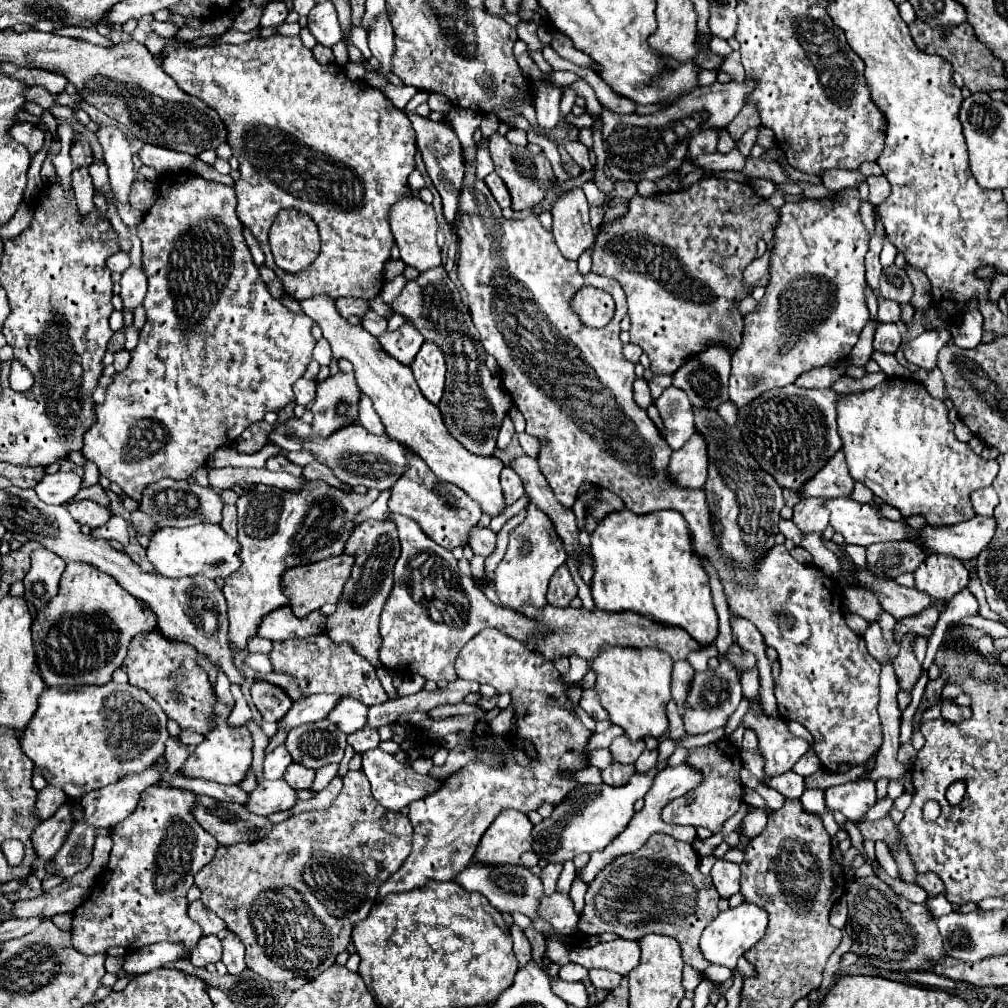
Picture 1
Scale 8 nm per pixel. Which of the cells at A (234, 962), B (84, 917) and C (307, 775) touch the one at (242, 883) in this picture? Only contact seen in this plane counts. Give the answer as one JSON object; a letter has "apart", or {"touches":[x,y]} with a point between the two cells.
{"A":{"touches":[243,946]},"B":{"touches":[205,865]},"C":"apart"}

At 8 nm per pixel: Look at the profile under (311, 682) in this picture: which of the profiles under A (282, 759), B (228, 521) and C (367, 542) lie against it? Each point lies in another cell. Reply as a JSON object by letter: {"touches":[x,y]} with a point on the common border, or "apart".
{"A":"apart","B":"apart","C":{"touches":[352,649]}}

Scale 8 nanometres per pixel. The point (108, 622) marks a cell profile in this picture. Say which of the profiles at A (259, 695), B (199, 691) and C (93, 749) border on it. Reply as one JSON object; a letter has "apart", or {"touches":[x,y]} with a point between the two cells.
{"A":"apart","B":{"touches":[130,642]},"C":{"touches":[78,685]}}

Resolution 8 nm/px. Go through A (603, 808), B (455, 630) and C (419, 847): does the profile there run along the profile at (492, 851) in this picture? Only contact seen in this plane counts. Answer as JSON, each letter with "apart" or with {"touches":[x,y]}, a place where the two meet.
{"A":{"touches":[532,837]},"B":"apart","C":{"touches":[492,822]}}

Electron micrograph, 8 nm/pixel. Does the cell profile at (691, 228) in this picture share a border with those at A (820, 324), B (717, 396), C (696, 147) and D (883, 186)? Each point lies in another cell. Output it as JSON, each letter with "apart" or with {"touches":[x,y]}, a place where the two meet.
{"A":{"touches":[775,227]},"B":{"touches":[703,351]},"C":"apart","D":"apart"}

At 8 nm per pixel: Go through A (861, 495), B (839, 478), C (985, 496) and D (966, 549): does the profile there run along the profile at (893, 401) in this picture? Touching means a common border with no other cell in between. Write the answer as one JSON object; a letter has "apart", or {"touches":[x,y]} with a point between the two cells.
{"A":{"touches":[865,485]},"B":{"touches":[847,465]},"C":{"touches":[970,496]},"D":{"touches":[950,525]}}

